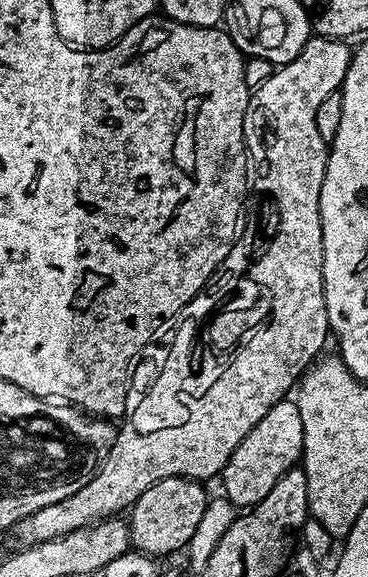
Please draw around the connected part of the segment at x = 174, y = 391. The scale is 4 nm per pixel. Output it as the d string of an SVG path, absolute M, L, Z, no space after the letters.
M311 35L296 58L275 67L272 78L253 89L253 107L266 111L274 141L262 164L262 177L252 184L253 191L254 188L258 191L258 208L245 209L244 223L224 258L216 283L209 289L210 296L195 296L194 303L177 317L173 325L176 339L186 344L194 343L190 368L182 368L178 361L182 356L181 346L172 345L170 356L174 361L164 365L151 382L150 389L135 404L133 401L121 421L122 428L120 424L117 429L108 458L98 467L98 473L88 486L80 486L76 494L52 506L44 506L44 510L36 510L36 514L21 520L16 525L19 545L55 540L69 532L87 528L89 524L117 517L133 508L144 490L156 486L156 482L164 482L164 478L183 476L185 480L199 482L207 482L213 476L215 479L232 458L236 446L248 438L248 430L252 430L252 426L256 426L256 422L276 406L276 402L287 399L307 369L323 355L326 336L328 340L331 335L326 298L322 294L320 218L320 190L326 177L328 141L320 138L320 130L316 130L316 106L320 106L328 94L342 87L352 51L351 45L346 44L349 43L342 38Z

